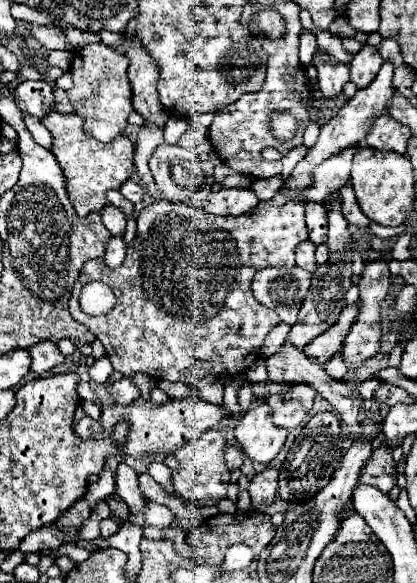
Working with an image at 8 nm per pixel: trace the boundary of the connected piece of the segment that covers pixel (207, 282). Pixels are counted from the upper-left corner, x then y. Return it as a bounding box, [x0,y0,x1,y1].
[69,62,393,386]

